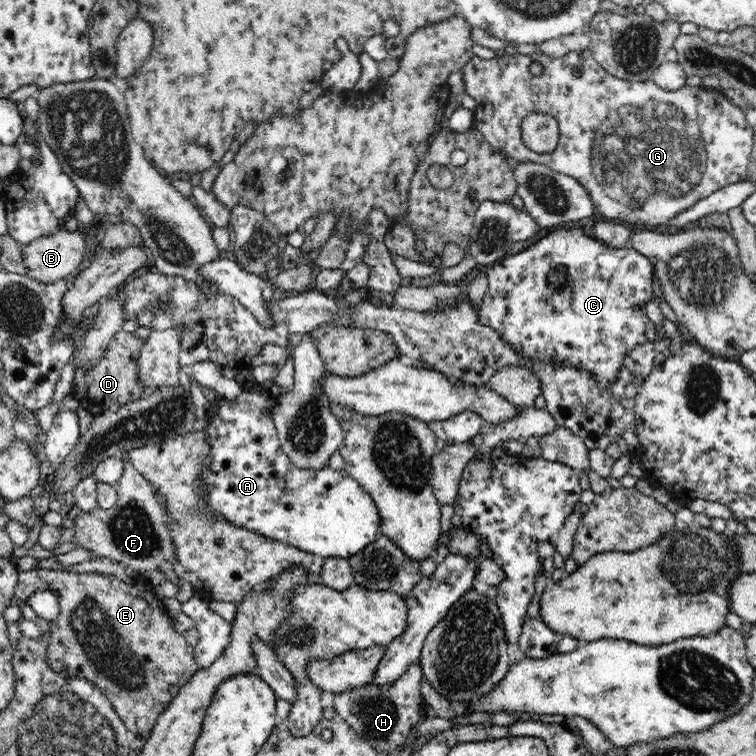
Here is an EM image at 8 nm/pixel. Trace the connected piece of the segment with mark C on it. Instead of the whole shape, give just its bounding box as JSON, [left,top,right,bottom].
[478,227,659,389]

